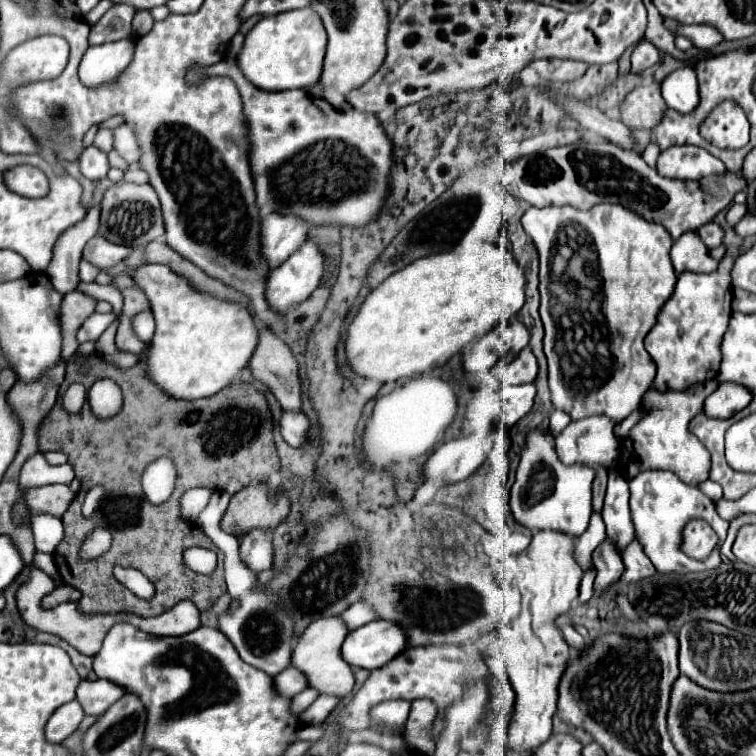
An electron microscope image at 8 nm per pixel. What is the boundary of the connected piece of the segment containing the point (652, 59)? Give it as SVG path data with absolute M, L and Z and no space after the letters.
M641 39L637 43L637 47L633 49L633 55L631 55L631 61L633 61L633 67L631 67L631 73L639 73L647 67L653 67L657 61L659 61L659 49L647 41L647 39Z

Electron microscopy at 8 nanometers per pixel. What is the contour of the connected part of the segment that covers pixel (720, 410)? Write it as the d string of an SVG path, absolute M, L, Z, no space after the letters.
M731 381L721 383L721 387L707 397L705 415L729 419L733 413L745 409L745 405L749 405L751 399L753 393L749 393L749 389L745 389L743 385L733 385Z

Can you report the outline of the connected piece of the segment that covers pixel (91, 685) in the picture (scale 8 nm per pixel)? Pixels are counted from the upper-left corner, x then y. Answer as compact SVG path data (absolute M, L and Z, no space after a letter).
M107 679L81 681L77 687L77 701L83 705L85 713L93 713L93 715L105 713L123 695L125 695L125 689Z

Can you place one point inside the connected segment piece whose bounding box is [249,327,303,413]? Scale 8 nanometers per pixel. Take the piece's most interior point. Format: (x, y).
(273, 363)

